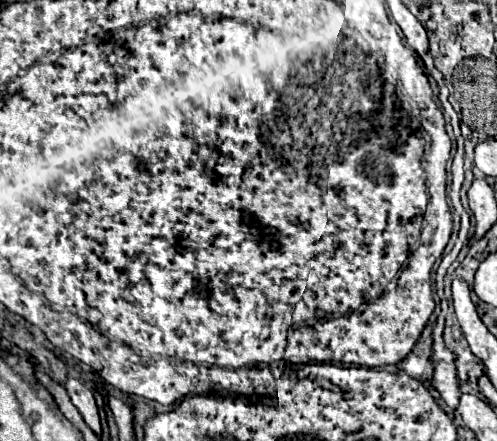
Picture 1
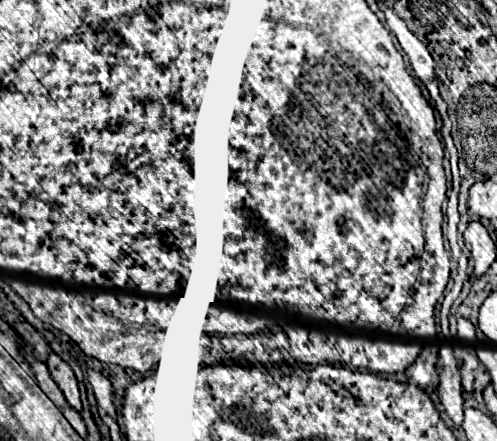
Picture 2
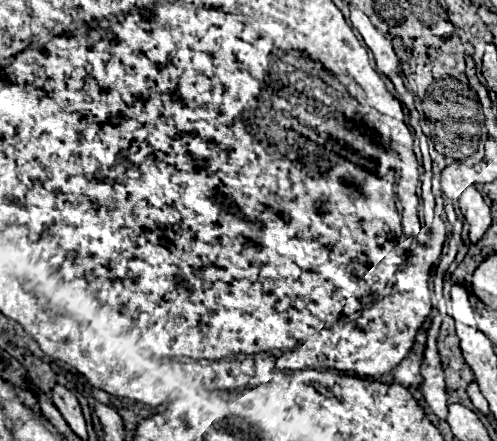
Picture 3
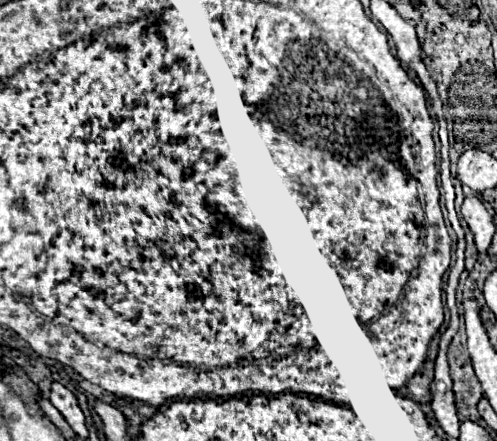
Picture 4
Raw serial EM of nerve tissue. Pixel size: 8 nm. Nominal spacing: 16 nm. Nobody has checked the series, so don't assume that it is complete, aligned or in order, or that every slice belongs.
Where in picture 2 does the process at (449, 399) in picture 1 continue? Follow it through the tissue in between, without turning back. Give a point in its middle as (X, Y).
(450, 394)

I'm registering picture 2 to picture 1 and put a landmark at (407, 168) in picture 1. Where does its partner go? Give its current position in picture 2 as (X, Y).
(406, 206)

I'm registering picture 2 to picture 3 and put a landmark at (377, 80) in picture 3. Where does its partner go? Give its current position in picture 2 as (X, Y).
(412, 86)

